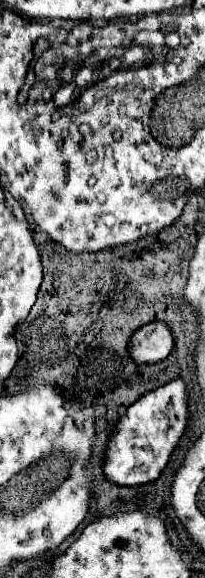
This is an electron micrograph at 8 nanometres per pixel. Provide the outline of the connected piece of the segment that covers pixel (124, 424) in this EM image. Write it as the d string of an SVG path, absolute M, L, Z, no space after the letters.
M182 379L170 381L146 395L142 395L118 419L106 445L106 461L102 465L104 477L116 485L142 485L158 479L166 467L174 445L182 437L188 423L186 385Z

